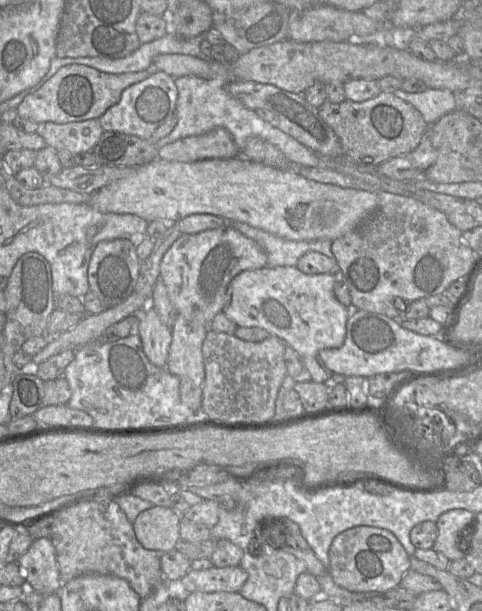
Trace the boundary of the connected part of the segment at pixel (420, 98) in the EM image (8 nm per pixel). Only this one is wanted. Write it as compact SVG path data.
M400 88L394 92L394 95L419 110L429 125L457 109L456 95L447 89L428 88L422 92L409 93Z

